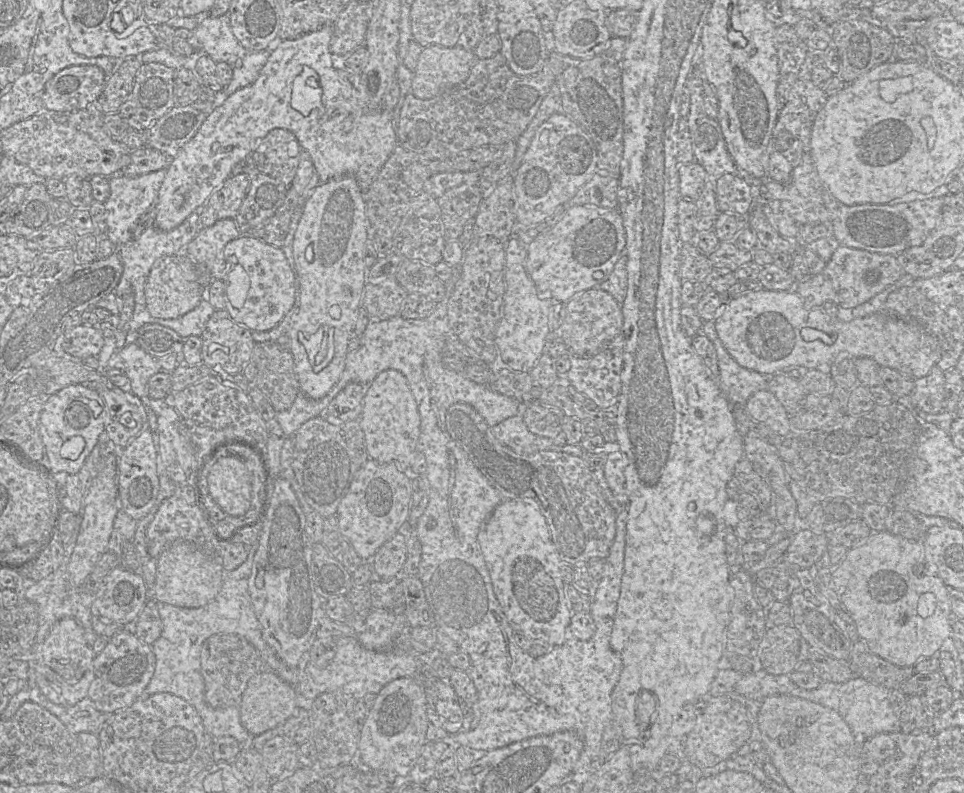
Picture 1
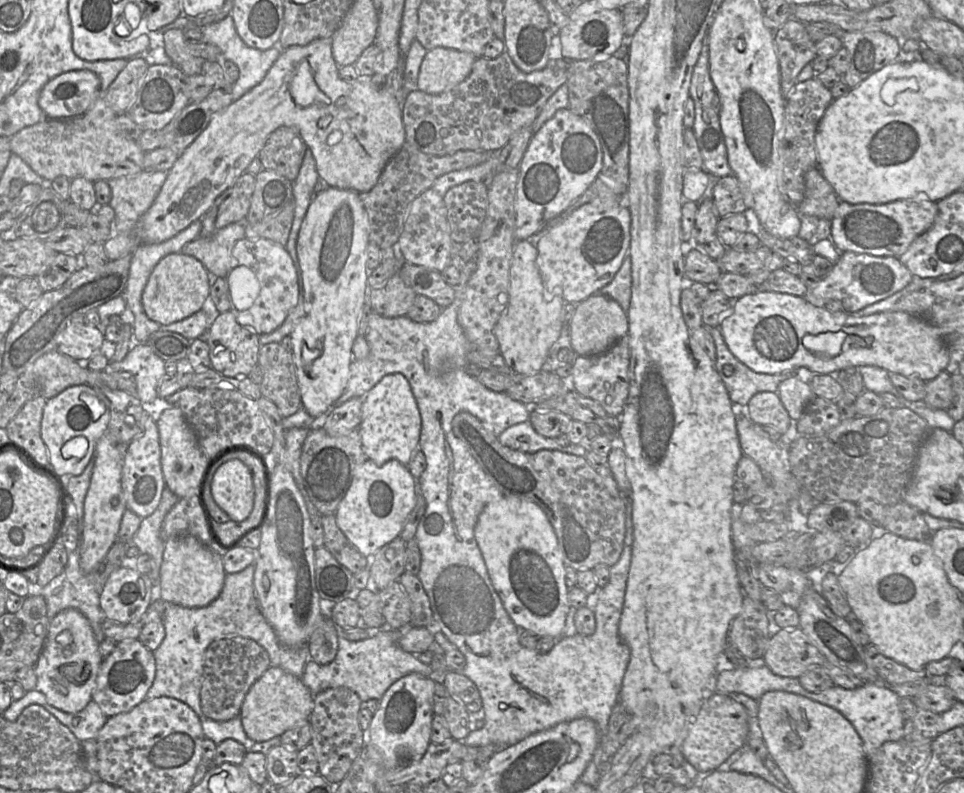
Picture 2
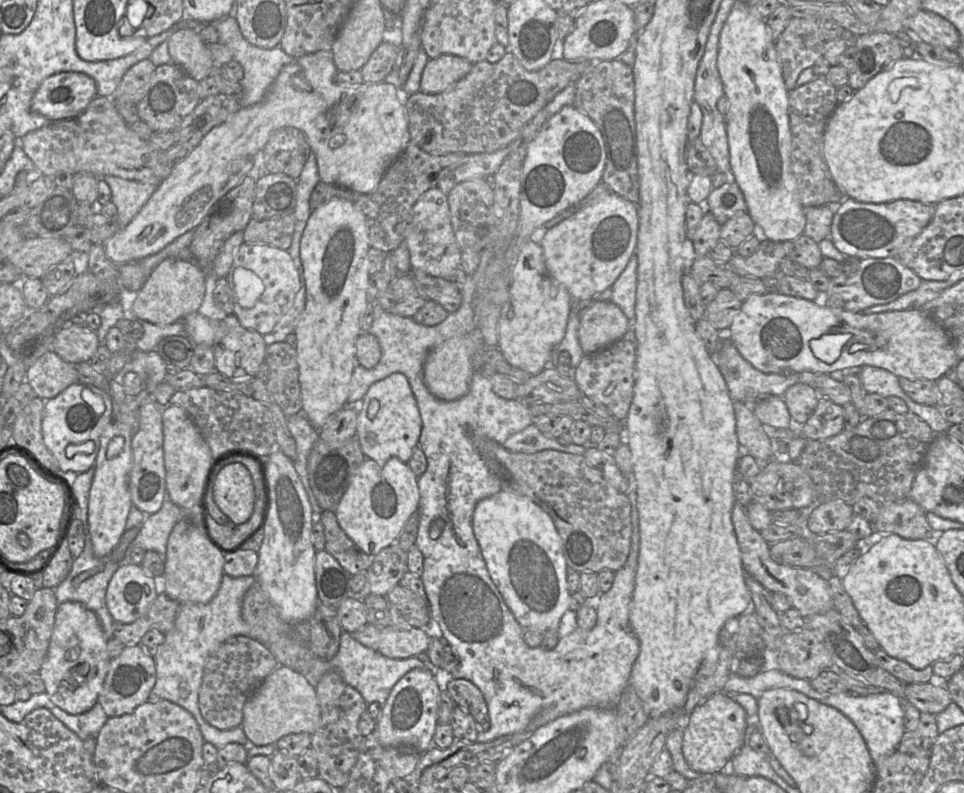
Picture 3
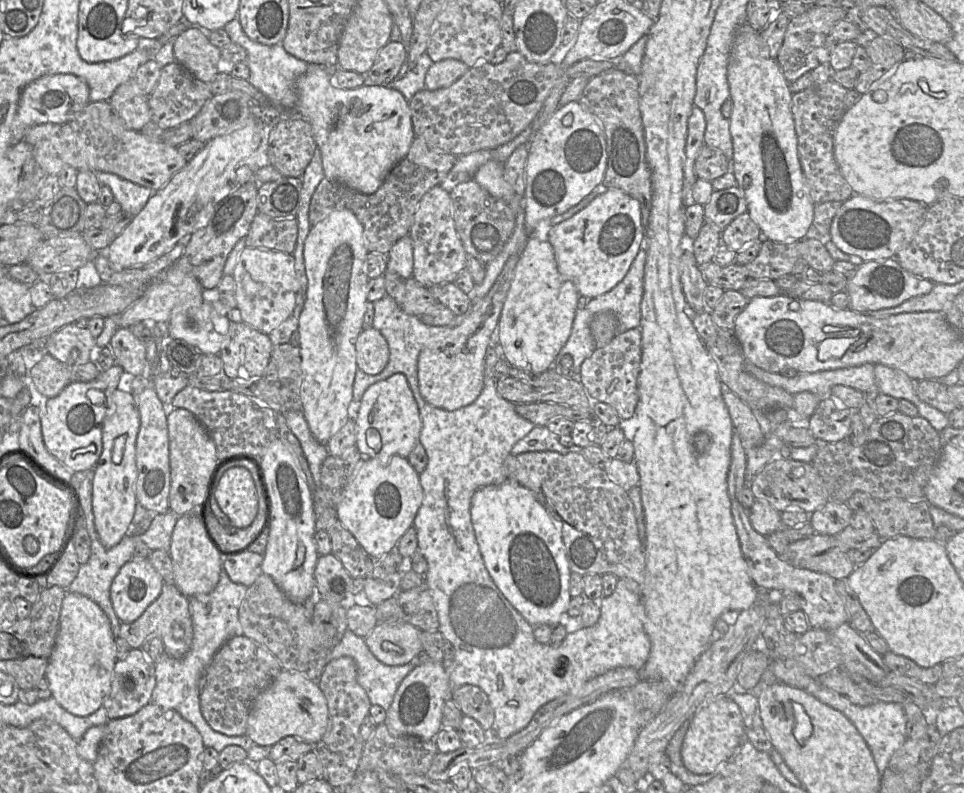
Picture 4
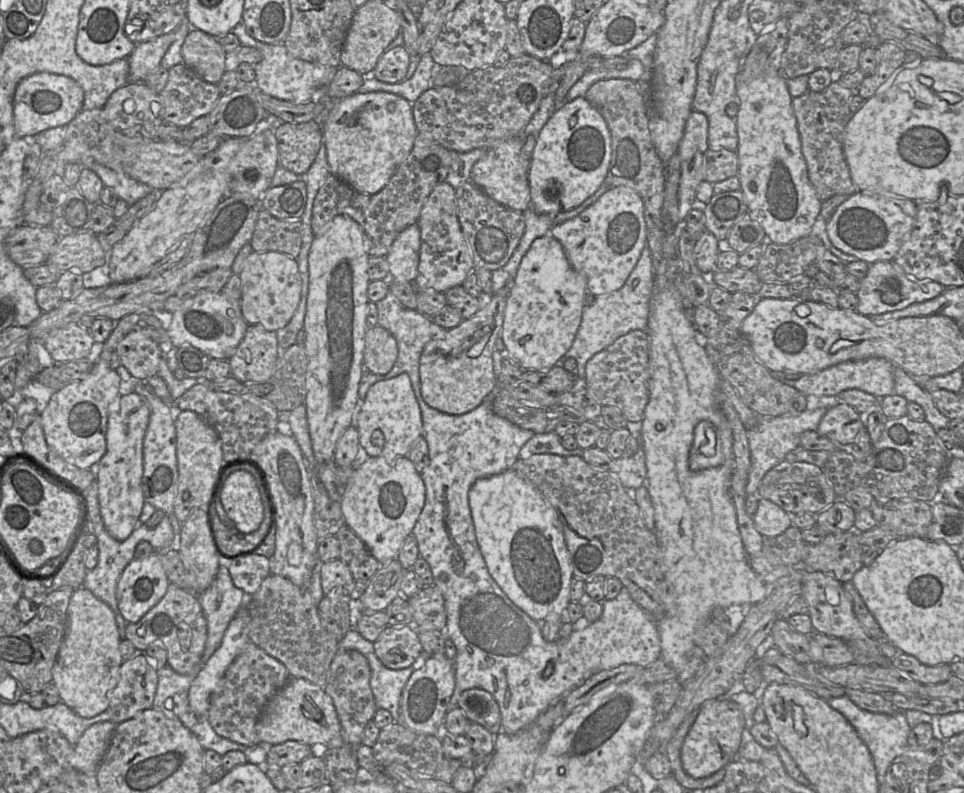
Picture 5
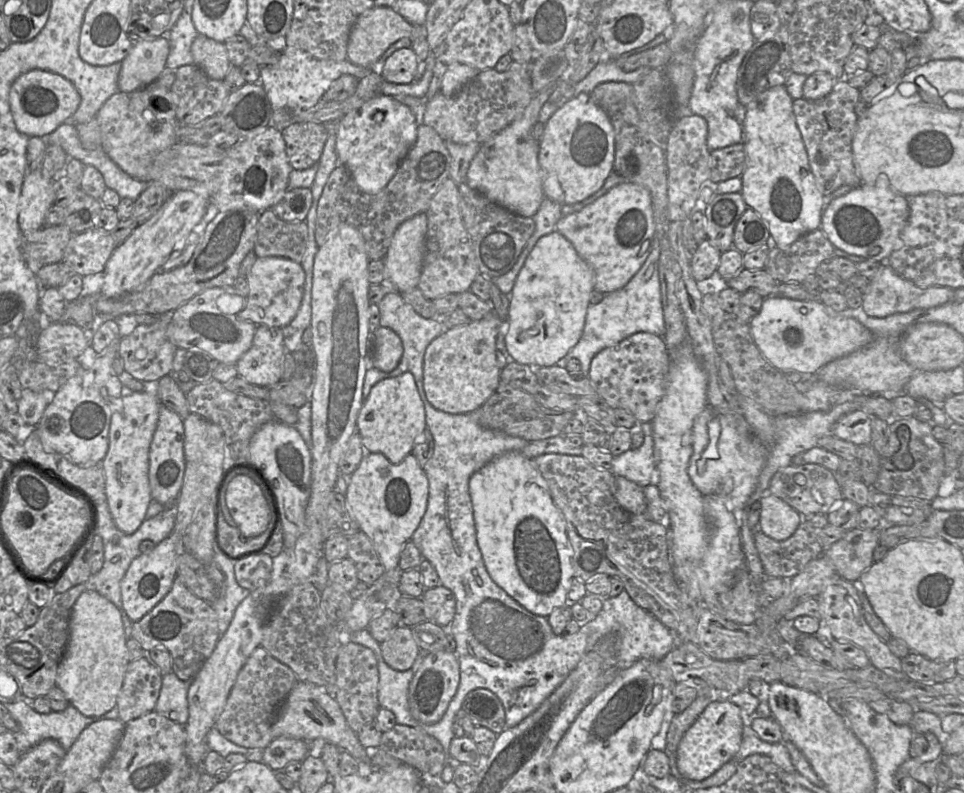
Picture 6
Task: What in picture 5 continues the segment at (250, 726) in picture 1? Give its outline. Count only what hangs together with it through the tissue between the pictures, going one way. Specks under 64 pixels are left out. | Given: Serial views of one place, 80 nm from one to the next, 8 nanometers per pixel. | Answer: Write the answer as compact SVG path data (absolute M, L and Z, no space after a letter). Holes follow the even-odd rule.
M293 678L270 699L256 731L260 744L272 746L287 740L295 740L309 746L321 744L327 748L344 745L340 721L332 698L320 687L304 678Z

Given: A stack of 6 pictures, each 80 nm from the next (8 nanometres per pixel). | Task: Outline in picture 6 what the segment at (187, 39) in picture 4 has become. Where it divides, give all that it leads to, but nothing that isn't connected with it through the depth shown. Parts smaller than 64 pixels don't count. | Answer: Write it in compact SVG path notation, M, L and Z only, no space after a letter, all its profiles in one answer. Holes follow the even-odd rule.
M198 34L191 45L194 64L214 79L223 80L231 64L224 43Z

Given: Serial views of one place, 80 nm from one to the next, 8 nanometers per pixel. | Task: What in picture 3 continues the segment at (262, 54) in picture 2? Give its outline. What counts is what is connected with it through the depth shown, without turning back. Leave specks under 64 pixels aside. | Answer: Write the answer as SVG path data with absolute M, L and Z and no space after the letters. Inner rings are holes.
M227 16L216 23L208 23L208 24L215 24L215 27L219 34L219 43L226 45L232 52L233 60L237 61L244 70L244 77L240 81L242 86L243 94L240 99L240 104L242 107L248 107L253 104L256 104L263 100L267 91L274 83L275 79L277 78L278 74L280 73L281 69L285 66L290 64L294 59L287 55L279 46L265 49L258 46L255 46L248 42L242 35L238 22L234 16Z

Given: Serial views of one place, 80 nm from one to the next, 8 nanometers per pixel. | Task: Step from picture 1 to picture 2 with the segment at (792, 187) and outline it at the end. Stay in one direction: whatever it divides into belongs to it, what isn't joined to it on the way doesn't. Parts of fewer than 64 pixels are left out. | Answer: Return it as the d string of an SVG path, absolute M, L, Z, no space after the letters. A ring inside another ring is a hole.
M818 167L811 168L805 173L804 182L804 198L796 206L797 212L800 215L832 220L840 199Z

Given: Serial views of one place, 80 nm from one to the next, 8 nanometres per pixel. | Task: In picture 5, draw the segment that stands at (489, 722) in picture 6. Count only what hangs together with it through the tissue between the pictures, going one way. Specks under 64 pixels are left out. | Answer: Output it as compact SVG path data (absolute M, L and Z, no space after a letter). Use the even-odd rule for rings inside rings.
M471 688L461 693L458 707L470 722L479 724L493 735L501 732L501 714L495 698L486 690Z

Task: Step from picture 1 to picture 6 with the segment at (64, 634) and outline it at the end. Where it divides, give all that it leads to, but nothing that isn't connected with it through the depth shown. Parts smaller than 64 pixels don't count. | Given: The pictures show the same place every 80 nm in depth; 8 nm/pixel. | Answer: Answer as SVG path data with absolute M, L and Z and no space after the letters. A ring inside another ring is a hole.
M95 589L84 591L72 608L69 640L56 675L56 686L83 715L99 717L116 706L130 663L126 643L119 609Z

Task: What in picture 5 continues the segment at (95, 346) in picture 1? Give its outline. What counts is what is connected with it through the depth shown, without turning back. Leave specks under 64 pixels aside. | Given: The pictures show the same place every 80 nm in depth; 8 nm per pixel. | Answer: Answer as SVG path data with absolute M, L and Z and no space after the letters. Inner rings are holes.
M71 322L51 331L42 342L56 363L85 360L93 341L88 331L80 328L75 322Z

